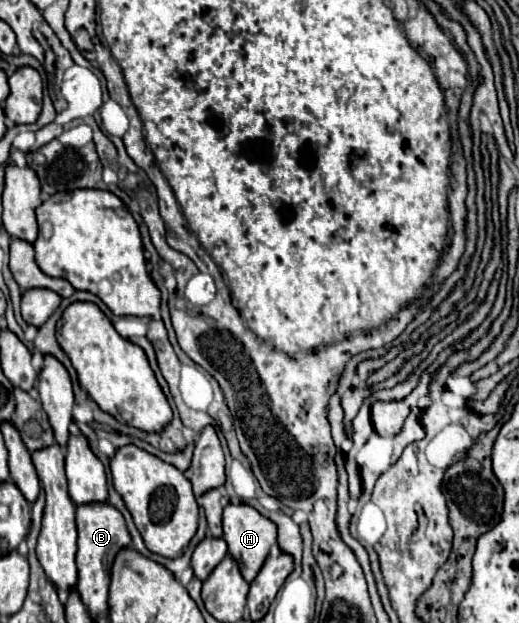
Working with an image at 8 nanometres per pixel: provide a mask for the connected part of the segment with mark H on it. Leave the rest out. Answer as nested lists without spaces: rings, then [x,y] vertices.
[[[245,503],[227,505],[223,511],[223,539],[227,541],[229,555],[237,561],[241,575],[245,577],[247,583],[251,583],[257,577],[259,569],[263,567],[271,547],[277,543],[277,525]]]

